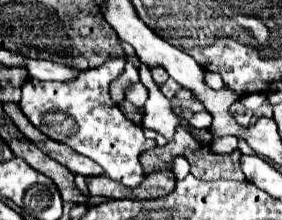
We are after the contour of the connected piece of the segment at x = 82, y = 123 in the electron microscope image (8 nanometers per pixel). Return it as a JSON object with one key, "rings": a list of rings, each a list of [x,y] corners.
{"rings":[[[126,59],[106,61],[102,67],[88,69],[78,79],[68,81],[68,83],[36,81],[34,77],[30,77],[22,85],[20,109],[30,119],[30,123],[36,129],[40,129],[46,137],[68,145],[70,149],[78,151],[80,155],[90,157],[104,169],[104,173],[110,179],[120,181],[128,187],[134,187],[144,177],[144,169],[142,167],[134,169],[132,163],[140,165],[140,161],[138,161],[140,153],[152,149],[154,141],[146,139],[144,131],[140,127],[134,125],[134,129],[132,129],[132,123],[122,115],[118,105],[108,95],[108,85],[118,75],[122,75],[124,63],[126,63]]]}

